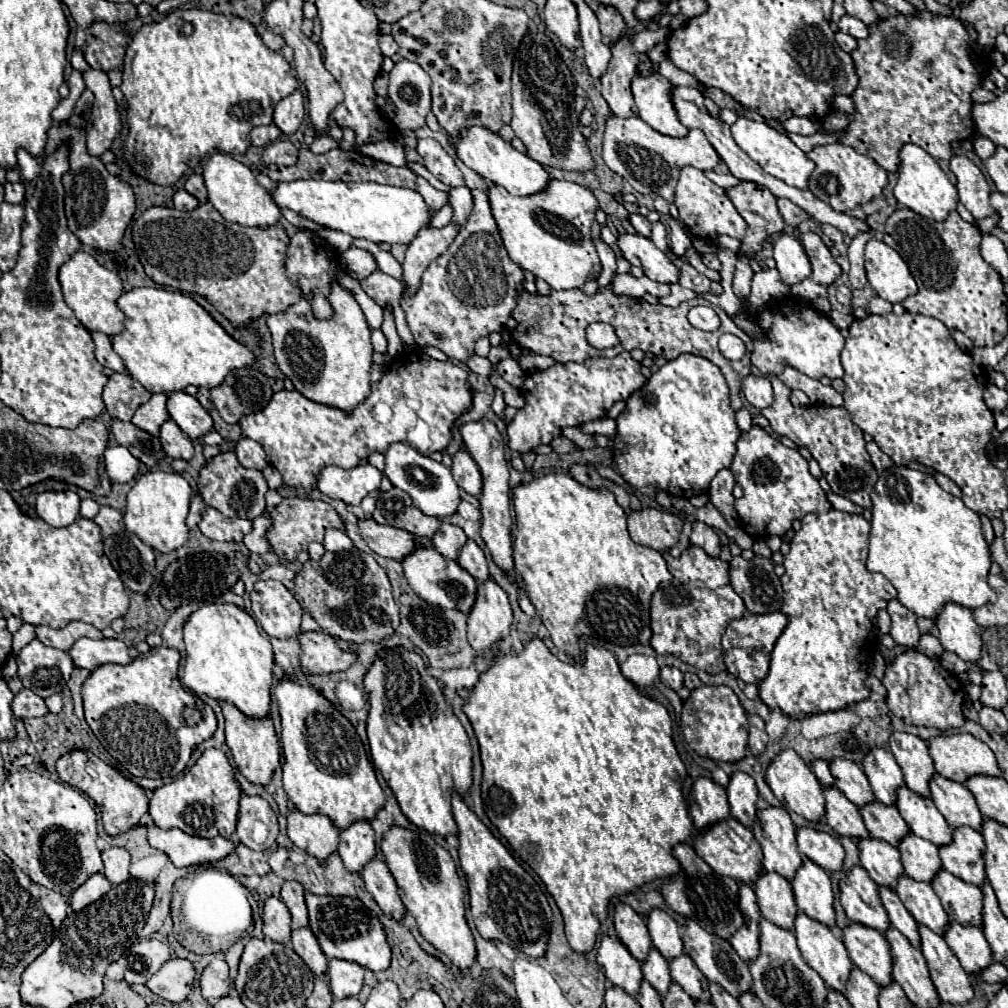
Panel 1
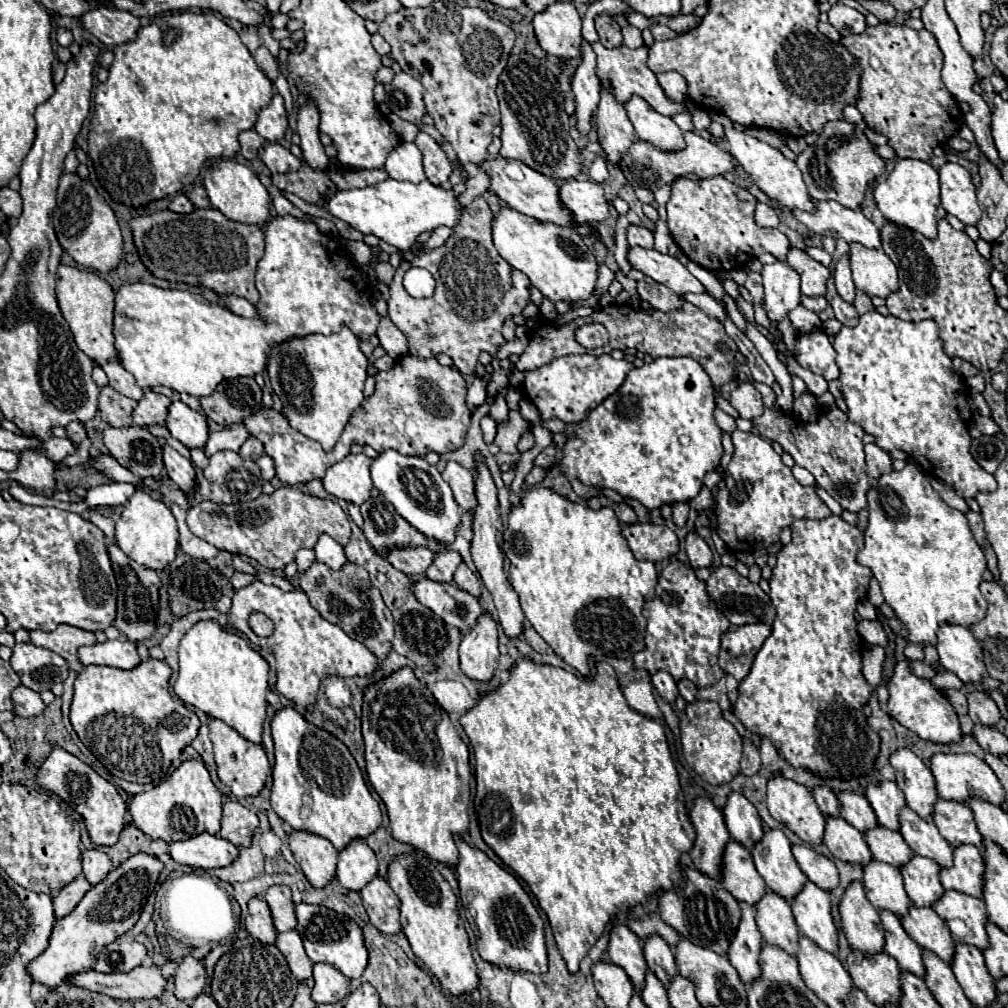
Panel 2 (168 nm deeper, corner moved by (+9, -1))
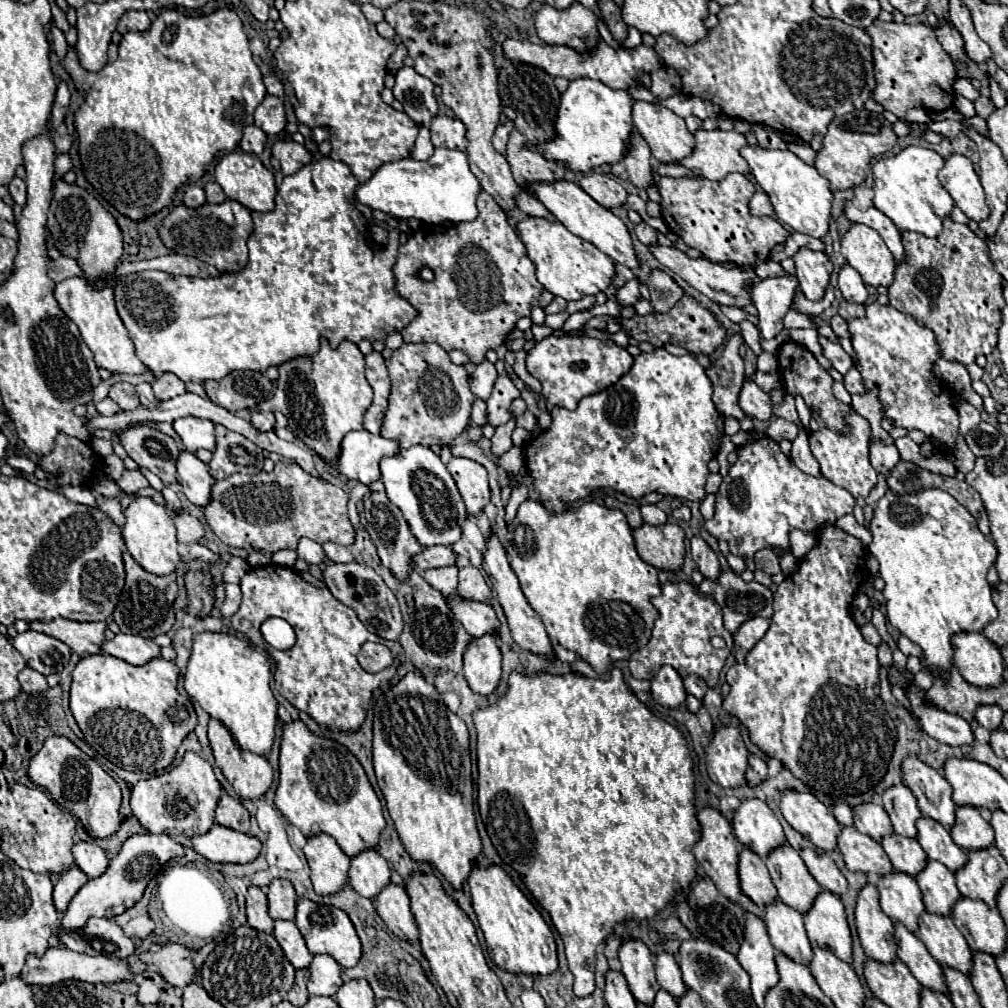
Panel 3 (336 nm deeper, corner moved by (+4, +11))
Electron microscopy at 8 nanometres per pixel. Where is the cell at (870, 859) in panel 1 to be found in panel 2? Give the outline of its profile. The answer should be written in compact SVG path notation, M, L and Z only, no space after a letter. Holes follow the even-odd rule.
M872 860L864 866L864 888L866 898L878 912L892 912L898 918L904 918L910 908L910 898L904 890L902 874L898 868Z

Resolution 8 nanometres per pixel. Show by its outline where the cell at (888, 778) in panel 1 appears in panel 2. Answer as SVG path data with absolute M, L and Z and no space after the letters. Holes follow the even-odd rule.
M894 782L870 784L866 790L866 798L876 812L878 824L898 832L900 830L900 810L906 806L904 794L898 790Z

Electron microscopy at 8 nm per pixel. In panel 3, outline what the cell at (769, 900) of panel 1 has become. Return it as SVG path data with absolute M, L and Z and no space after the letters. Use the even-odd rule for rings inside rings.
M773 900L765 908L765 926L771 938L771 944L777 952L787 954L789 958L809 964L811 962L811 944L805 934L803 914L795 908L789 908L783 900Z

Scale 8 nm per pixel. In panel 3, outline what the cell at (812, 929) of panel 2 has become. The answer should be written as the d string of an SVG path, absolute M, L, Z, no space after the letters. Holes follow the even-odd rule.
M829 890L817 894L811 908L805 912L805 928L811 942L829 948L841 960L851 964L851 932L837 894Z

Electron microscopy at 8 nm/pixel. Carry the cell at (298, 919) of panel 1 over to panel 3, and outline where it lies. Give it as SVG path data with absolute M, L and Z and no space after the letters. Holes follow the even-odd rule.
M277 878L269 884L269 916L273 920L295 920L295 906L297 906L297 896L295 888L289 880Z

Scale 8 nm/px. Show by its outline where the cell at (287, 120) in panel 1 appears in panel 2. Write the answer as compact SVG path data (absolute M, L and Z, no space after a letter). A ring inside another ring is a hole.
M274 94L270 104L258 112L258 120L254 124L254 130L268 142L278 142L288 128L284 100L280 94Z

